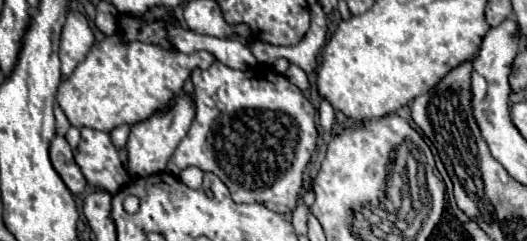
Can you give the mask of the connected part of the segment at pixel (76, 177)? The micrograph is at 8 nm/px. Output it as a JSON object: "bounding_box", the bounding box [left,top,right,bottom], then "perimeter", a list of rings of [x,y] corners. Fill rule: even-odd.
{"bounding_box":[50,135,86,195],"perimeter":[[[56,135],[50,143],[50,161],[56,169],[56,173],[62,177],[64,185],[76,195],[76,193],[82,193],[86,189],[86,179],[80,171],[80,167],[76,165],[74,161],[74,153],[72,153],[72,147],[68,145],[68,141],[60,135]]]}

